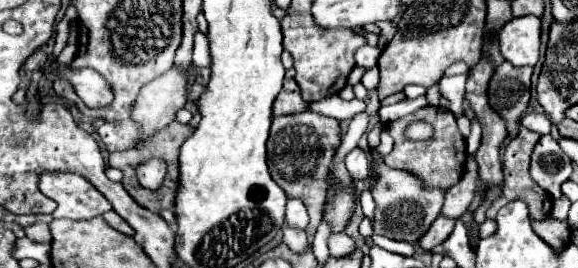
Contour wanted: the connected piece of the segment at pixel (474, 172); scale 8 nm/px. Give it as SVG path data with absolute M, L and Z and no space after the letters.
M470 155L468 163L466 163L464 177L460 179L460 183L456 183L454 187L450 187L446 191L446 201L444 201L444 207L442 207L444 217L456 219L456 217L464 215L468 211L470 203L474 201L476 177L478 177L478 163L476 163L476 157Z

